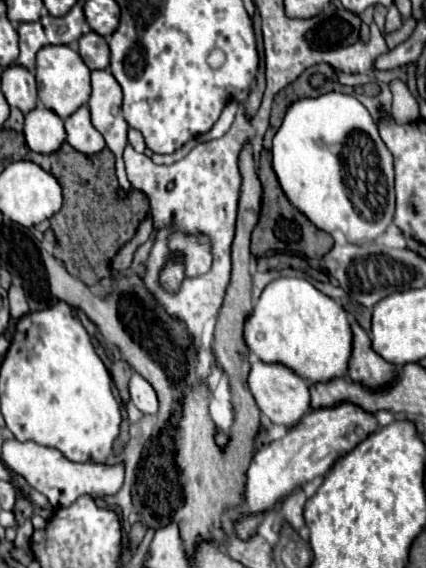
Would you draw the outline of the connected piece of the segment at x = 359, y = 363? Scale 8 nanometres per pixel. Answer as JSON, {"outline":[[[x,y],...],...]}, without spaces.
{"outline":[[[351,319],[351,331],[353,331],[353,347],[351,347],[351,357],[349,357],[349,369],[347,375],[371,389],[379,389],[389,385],[397,371],[391,363],[381,359],[373,349],[369,335],[361,329],[361,325]]]}

